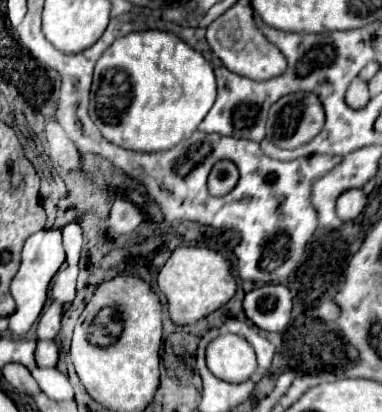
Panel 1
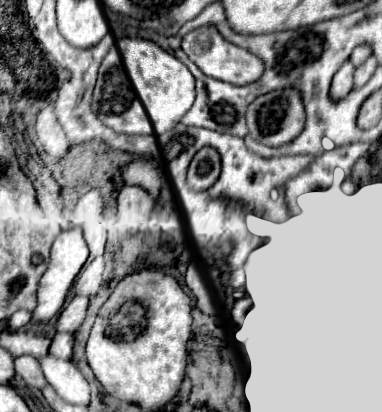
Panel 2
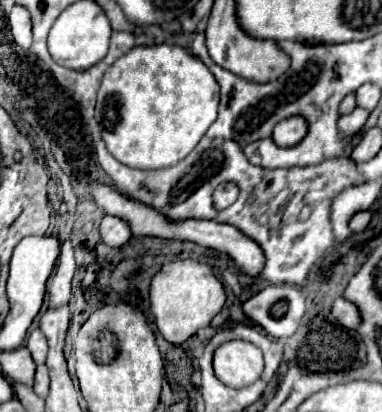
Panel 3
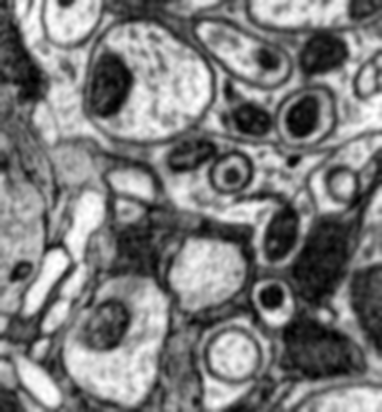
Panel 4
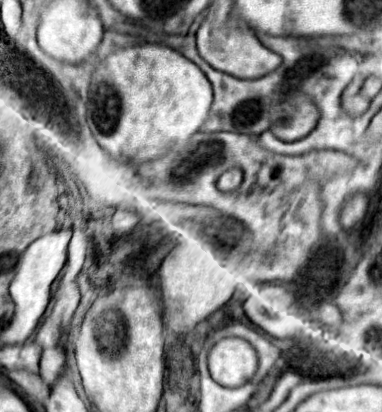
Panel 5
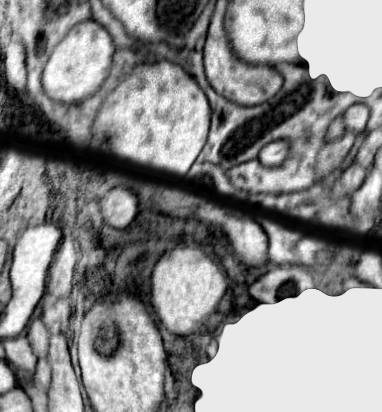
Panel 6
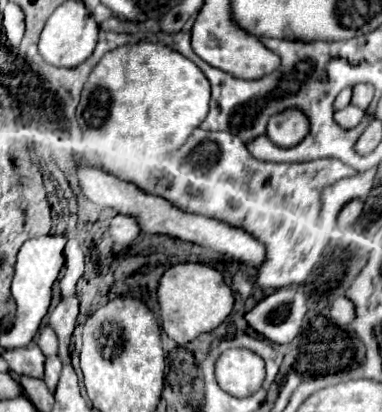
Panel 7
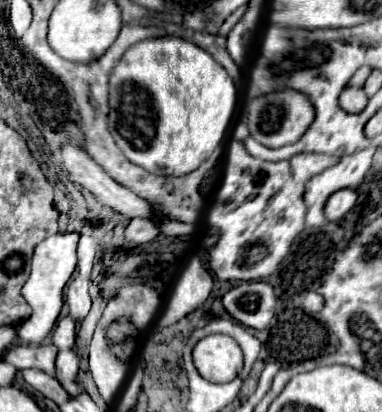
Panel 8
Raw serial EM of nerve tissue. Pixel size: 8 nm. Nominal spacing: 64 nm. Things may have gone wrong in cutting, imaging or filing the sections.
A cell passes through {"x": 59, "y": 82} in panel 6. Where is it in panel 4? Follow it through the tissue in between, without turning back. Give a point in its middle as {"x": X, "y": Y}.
{"x": 76, "y": 1}

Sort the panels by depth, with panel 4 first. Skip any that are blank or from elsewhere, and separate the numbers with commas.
4, 2, 1, 8, 5, 7, 3, 6

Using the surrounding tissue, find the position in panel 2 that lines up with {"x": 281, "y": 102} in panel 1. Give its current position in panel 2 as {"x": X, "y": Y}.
{"x": 260, "y": 102}

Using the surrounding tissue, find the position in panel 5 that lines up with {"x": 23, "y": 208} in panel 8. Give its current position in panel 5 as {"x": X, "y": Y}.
{"x": 25, "y": 207}

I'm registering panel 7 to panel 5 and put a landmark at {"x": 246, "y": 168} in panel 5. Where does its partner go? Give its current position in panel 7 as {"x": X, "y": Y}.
{"x": 237, "y": 174}

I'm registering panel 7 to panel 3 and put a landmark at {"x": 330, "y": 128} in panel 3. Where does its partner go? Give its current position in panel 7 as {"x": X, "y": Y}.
{"x": 324, "y": 129}

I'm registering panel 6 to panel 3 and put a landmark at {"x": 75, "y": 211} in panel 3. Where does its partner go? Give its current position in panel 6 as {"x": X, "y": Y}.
{"x": 79, "y": 187}

